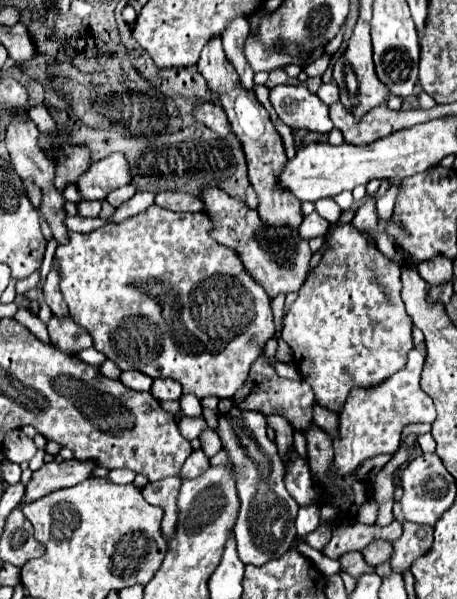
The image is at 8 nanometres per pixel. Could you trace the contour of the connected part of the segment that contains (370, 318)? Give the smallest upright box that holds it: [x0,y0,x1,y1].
[282,198,414,414]

